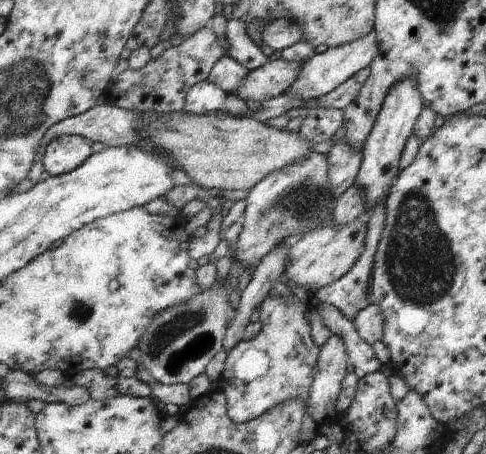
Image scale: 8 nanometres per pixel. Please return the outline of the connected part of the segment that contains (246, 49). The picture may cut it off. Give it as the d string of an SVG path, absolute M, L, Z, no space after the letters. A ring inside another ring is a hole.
M238 19L227 21L226 36L229 42L229 56L240 61L249 71L263 67L269 60L266 53L248 34L247 24Z

